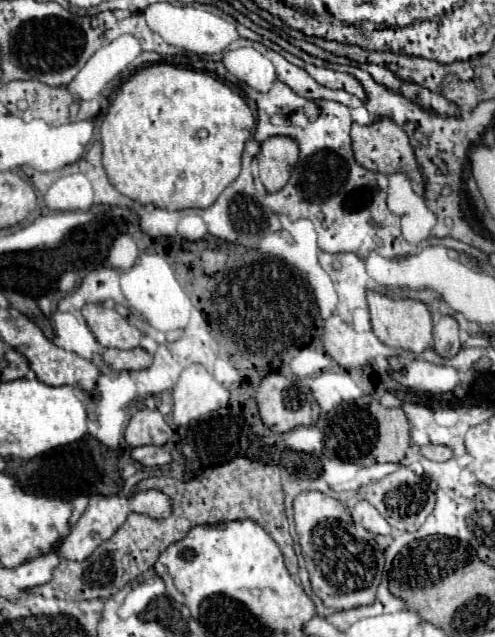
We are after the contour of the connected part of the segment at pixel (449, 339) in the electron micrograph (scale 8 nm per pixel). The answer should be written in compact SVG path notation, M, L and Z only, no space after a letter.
M444 315L440 321L434 325L434 351L440 357L454 357L460 351L460 329L458 323Z

